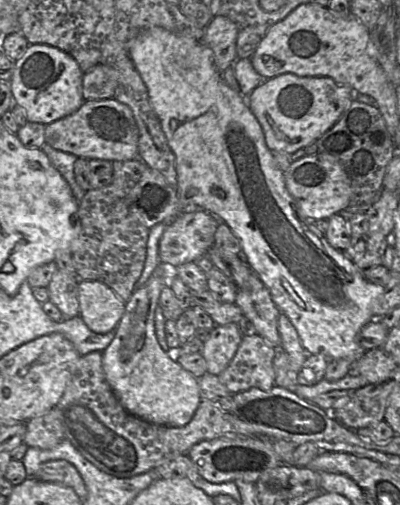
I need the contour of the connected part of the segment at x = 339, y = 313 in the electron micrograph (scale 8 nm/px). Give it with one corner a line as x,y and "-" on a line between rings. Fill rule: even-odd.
152,27
139,32
130,41
128,53
148,89
152,108
161,122
167,142
175,156
177,172
176,190
181,204
181,213
205,210
216,216
220,221
225,222
231,228
240,241
243,258
268,288
273,302
281,313
290,319
308,354
322,354
329,358
329,360
346,359
352,362
358,360
365,352
358,340
360,330
367,323
375,319
373,316
373,302
383,294
384,287
369,282
359,271
352,259
344,252
332,247
325,235
313,227
312,221
308,221
300,216
295,201
286,187
284,172
279,168
272,155
272,151
266,144
261,125
248,107
244,96
232,90
223,81
221,72
215,65
213,51
202,40
177,35
161,27

